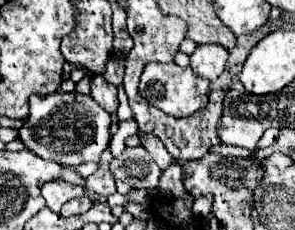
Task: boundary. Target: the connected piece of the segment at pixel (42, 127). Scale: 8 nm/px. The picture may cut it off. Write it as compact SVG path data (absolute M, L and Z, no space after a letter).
M72 92L30 96L28 124L20 128L20 140L26 144L28 150L32 150L44 160L54 160L66 166L76 166L82 162L100 162L100 156L108 148L110 138L110 114L102 110L92 96Z

